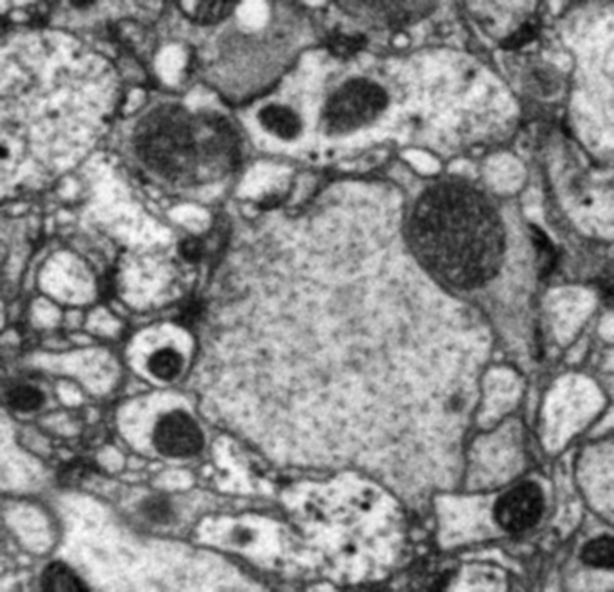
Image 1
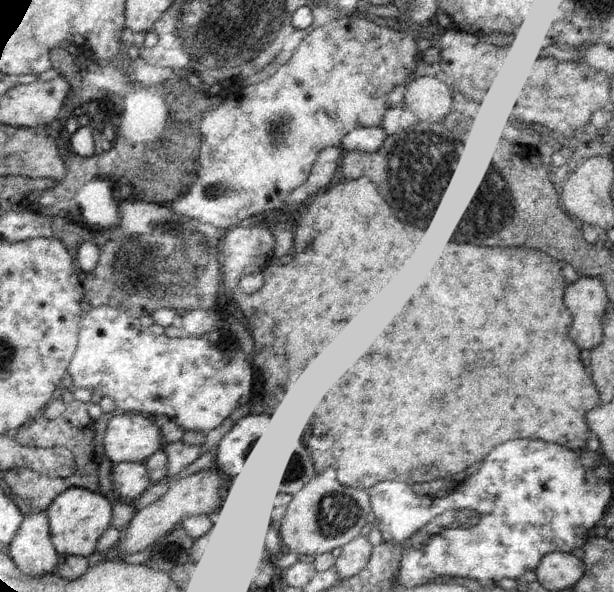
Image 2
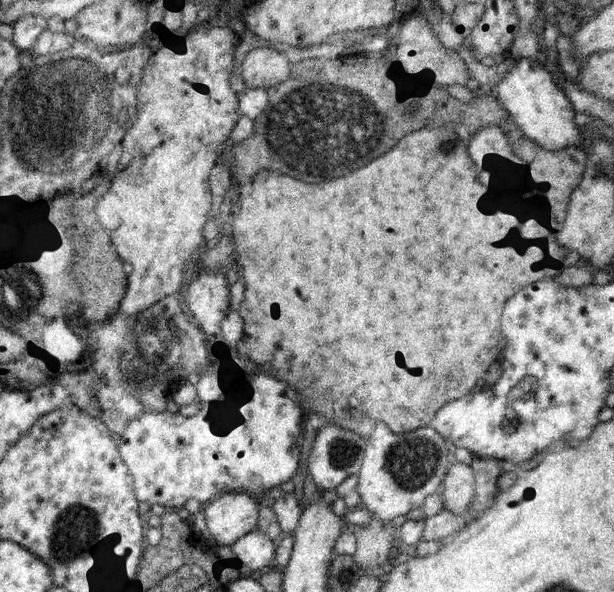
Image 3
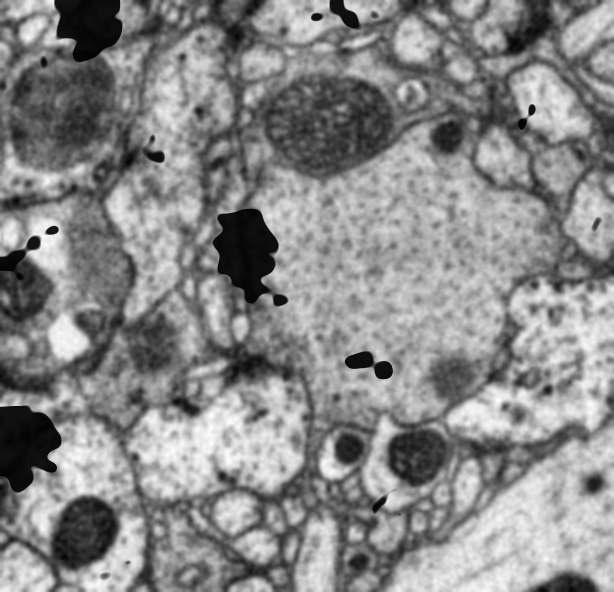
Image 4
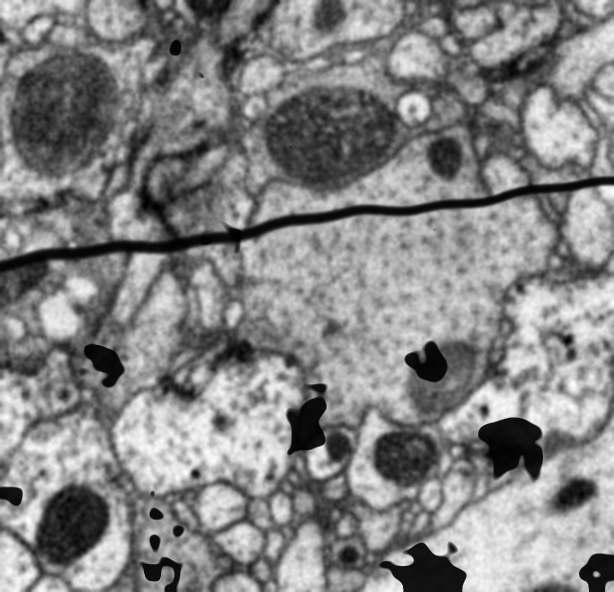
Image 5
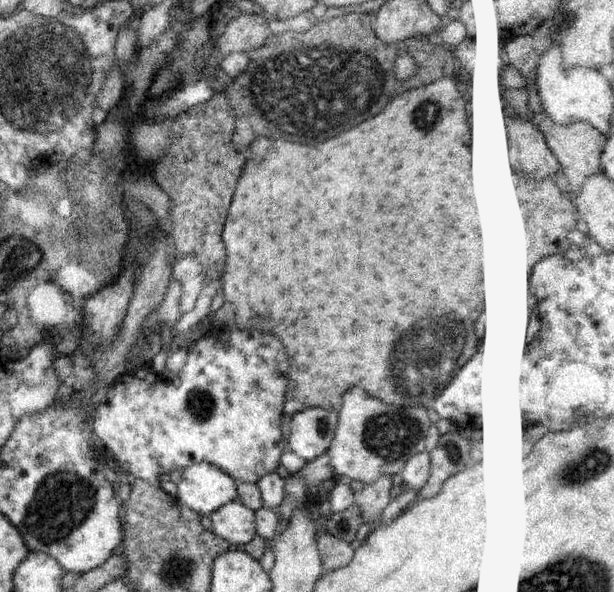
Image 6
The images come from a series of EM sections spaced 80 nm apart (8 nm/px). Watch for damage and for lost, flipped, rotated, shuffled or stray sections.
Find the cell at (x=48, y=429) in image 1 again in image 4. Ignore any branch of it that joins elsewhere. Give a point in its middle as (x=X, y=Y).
(x=386, y=532)

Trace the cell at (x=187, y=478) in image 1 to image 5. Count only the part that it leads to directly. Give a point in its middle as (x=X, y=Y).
(x=458, y=487)

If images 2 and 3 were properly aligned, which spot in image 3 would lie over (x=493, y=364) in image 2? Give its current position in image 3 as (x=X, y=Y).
(x=451, y=247)

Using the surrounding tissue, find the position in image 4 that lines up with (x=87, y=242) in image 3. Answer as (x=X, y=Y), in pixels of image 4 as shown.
(x=93, y=238)

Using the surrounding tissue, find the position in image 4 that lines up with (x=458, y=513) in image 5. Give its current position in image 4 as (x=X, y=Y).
(x=468, y=511)

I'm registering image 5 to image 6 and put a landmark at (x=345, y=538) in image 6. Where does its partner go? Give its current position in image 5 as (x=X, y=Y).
(x=352, y=563)

